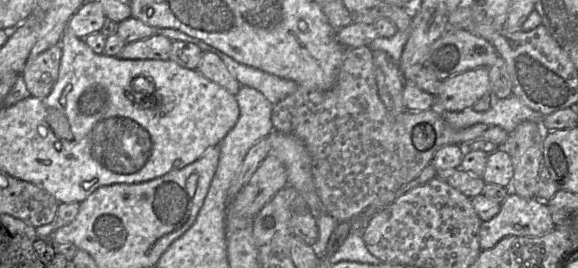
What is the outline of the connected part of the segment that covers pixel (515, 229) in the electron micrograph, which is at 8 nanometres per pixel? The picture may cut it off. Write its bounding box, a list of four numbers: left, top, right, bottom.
[479,191,554,251]

